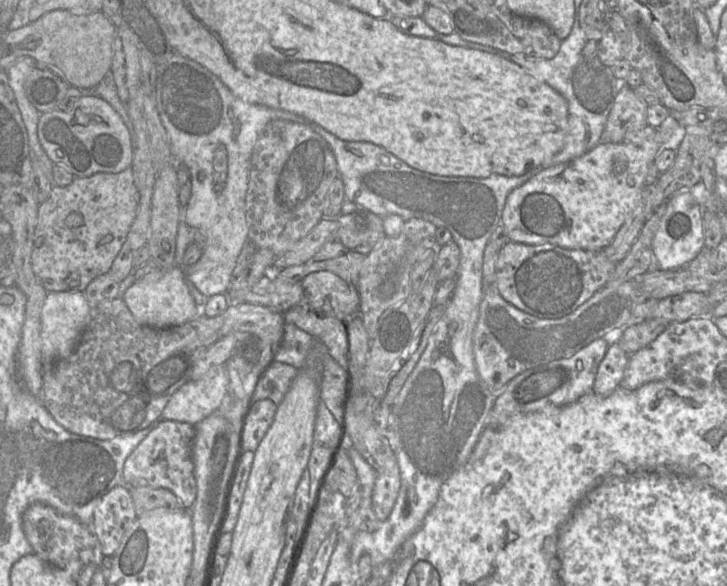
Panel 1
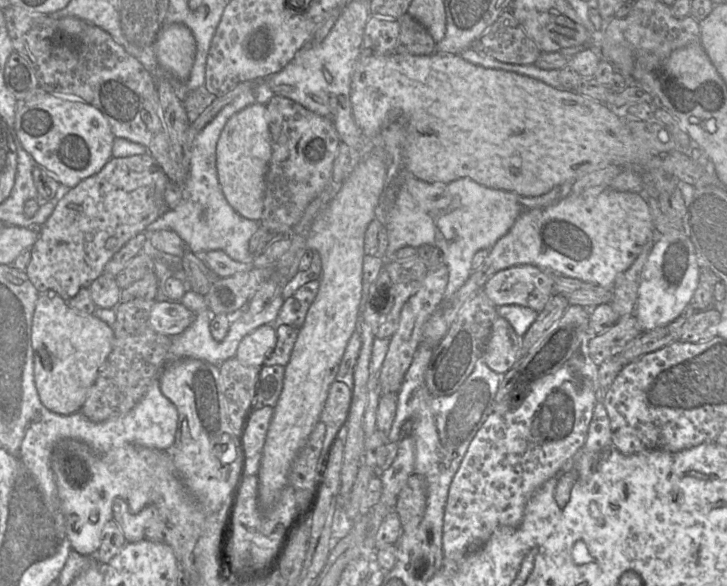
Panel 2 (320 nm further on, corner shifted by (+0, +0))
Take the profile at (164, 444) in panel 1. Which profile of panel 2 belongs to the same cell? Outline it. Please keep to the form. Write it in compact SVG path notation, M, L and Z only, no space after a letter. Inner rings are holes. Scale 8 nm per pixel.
M116 497L112 503L113 519L117 522L128 543L145 539L145 531L152 524L166 524L155 505L148 505L137 514L129 511L123 498Z

